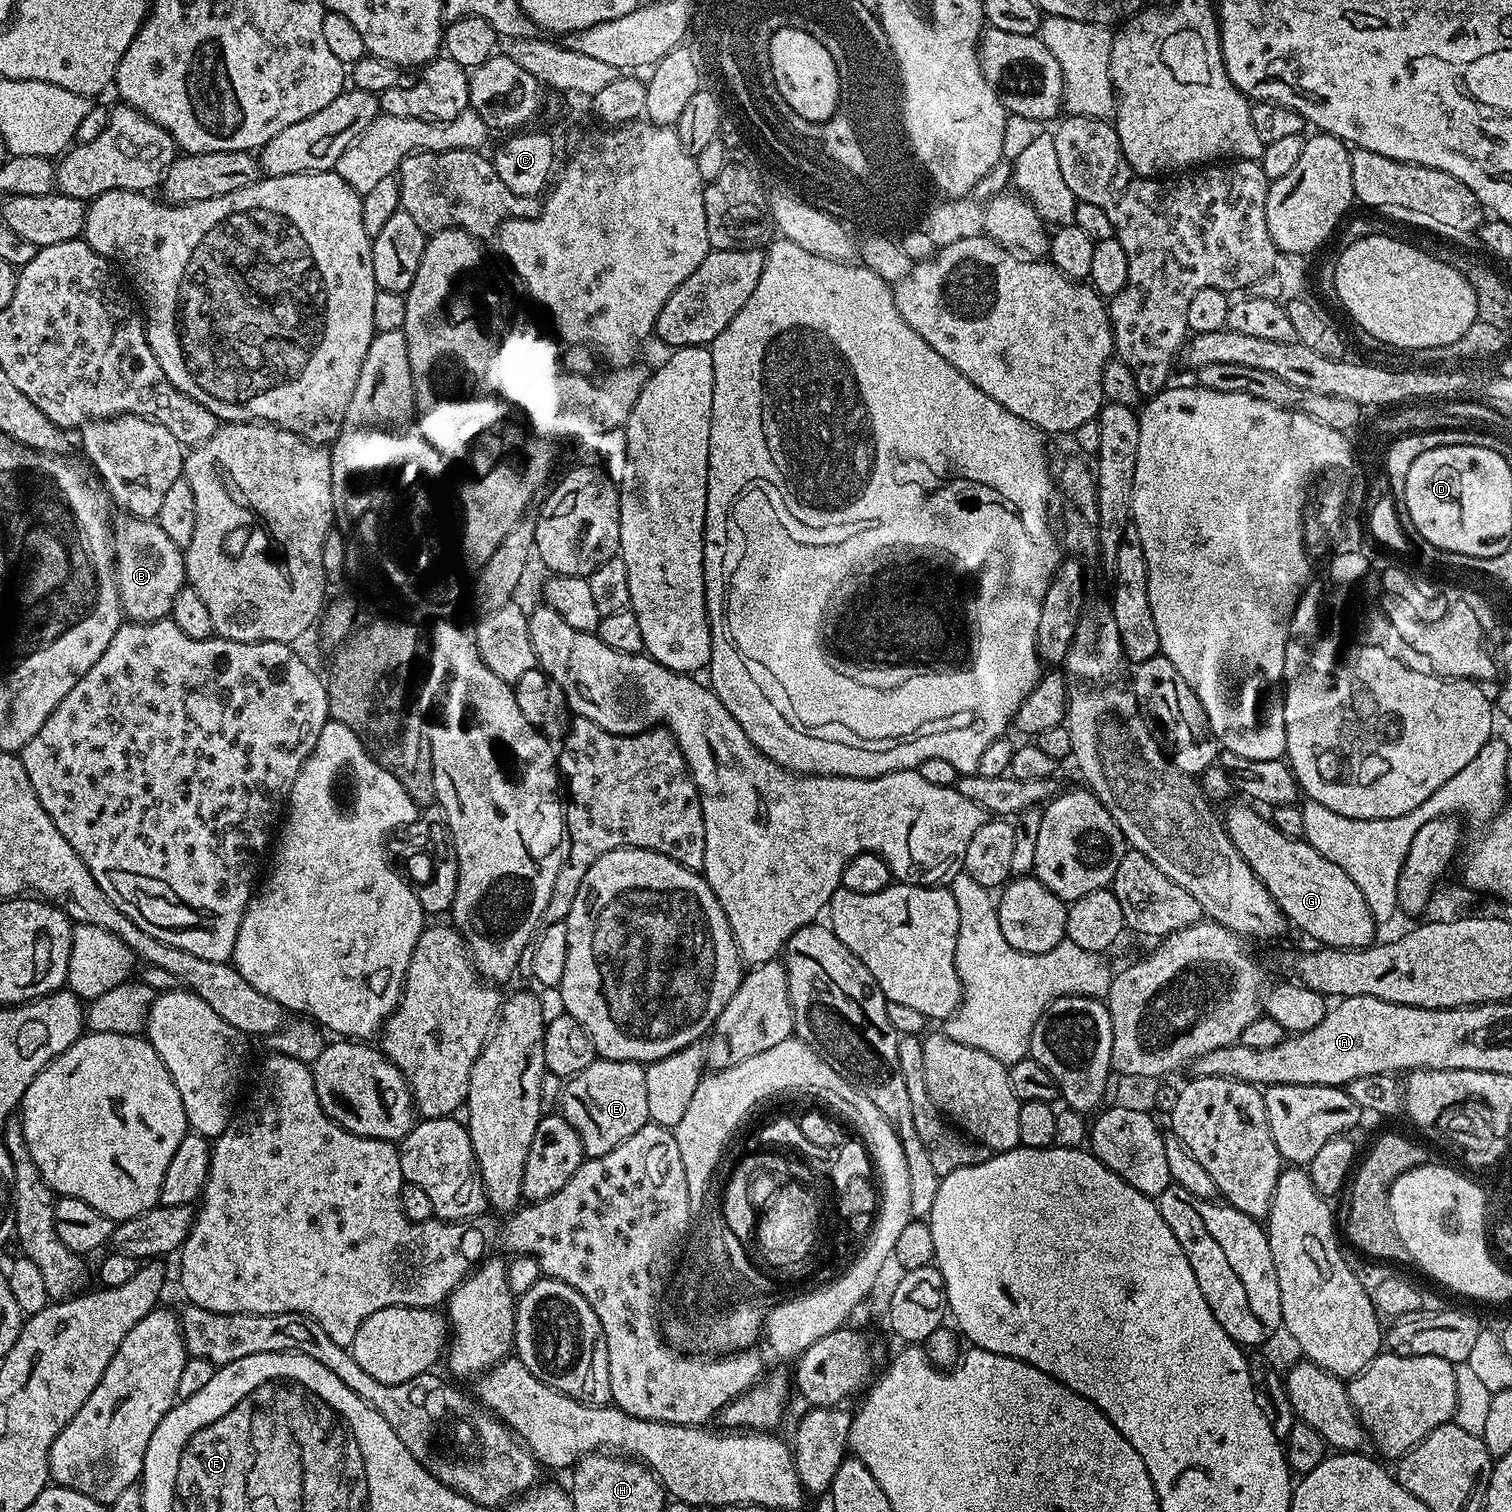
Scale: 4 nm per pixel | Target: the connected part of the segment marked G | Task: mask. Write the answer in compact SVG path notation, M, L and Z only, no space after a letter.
M1236 804L1228 813L1223 813L1224 829L1238 854L1242 854L1250 870L1270 890L1274 902L1278 902L1289 921L1325 948L1369 947L1377 939L1378 922L1370 914L1358 886L1350 882L1346 870L1322 858L1307 840L1286 838L1286 834L1272 825L1271 819L1264 817L1263 820L1255 807L1244 804Z

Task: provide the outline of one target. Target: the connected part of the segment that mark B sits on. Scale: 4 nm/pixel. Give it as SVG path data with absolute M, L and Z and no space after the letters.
M127 514L121 517L116 529L110 532L121 613L134 624L149 624L171 617L174 598L178 590L186 587L183 551L170 542L170 537L162 531L162 526L156 524L155 519L144 520L140 516Z

